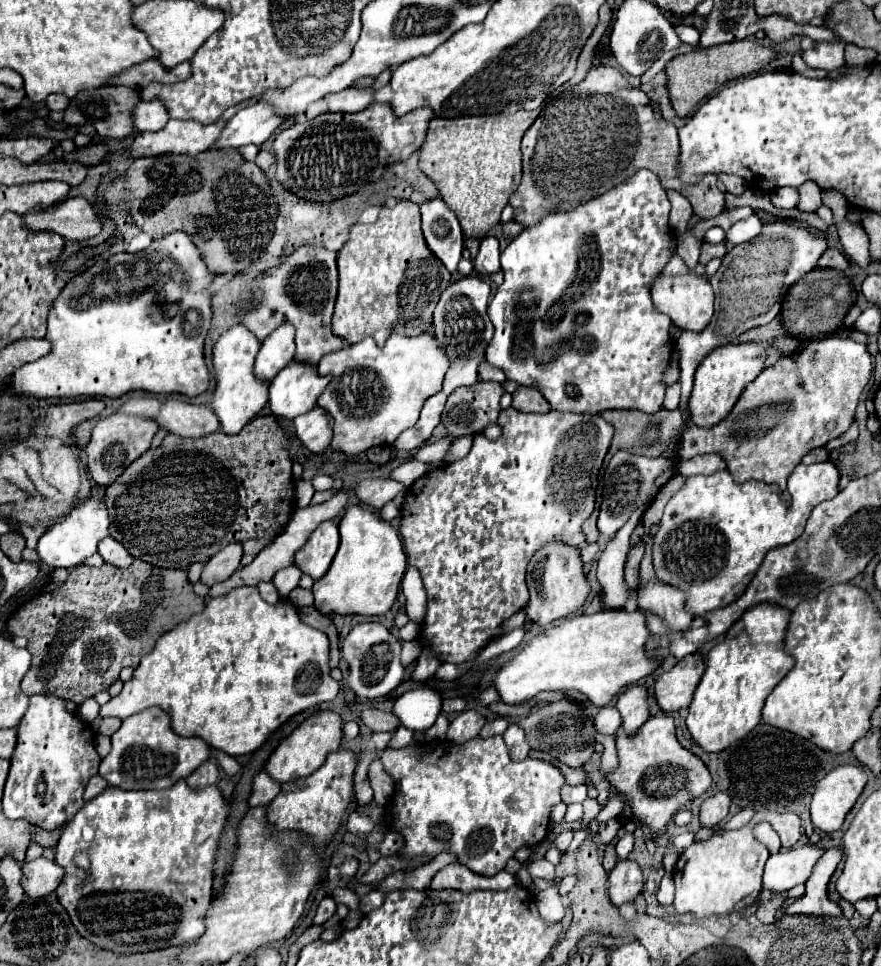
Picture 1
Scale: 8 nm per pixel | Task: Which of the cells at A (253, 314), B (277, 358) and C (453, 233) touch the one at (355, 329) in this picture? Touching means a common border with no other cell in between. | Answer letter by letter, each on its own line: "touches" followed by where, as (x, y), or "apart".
A: touches (334, 307)
B: apart
C: touches (427, 243)

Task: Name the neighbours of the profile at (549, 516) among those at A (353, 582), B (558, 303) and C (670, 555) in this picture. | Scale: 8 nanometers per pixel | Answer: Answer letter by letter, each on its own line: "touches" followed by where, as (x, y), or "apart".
A: touches (403, 546)
B: touches (575, 412)
C: apart

